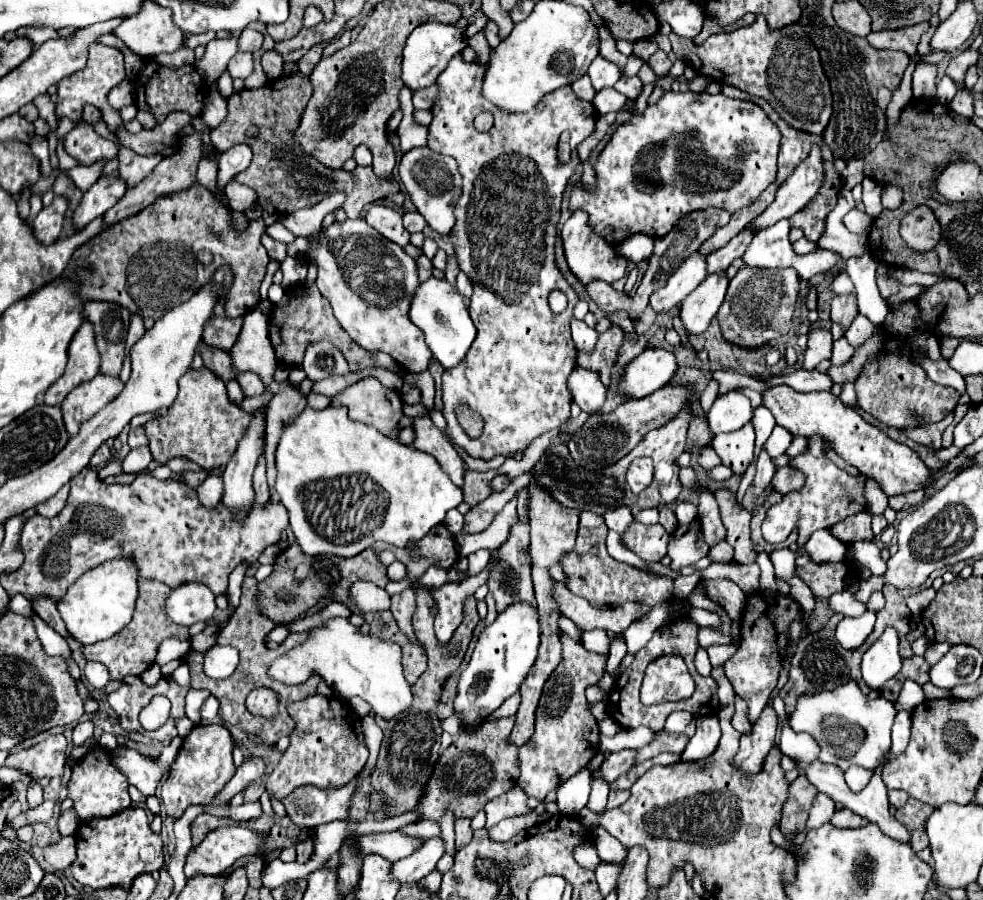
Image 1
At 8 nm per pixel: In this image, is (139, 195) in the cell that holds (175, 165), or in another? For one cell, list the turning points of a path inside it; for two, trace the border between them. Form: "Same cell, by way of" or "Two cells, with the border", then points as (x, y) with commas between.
Same cell, by way of (156, 177)

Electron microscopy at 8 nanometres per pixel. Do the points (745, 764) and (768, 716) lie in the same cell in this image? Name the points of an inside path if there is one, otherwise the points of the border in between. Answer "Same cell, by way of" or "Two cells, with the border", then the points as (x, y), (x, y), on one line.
Same cell, by way of (749, 761), (760, 745)

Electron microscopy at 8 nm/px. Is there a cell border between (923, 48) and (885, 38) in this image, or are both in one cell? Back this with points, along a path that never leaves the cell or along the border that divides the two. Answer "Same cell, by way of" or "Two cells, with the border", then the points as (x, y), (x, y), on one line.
Two cells, with the border (916, 55), (917, 47), (920, 43), (922, 35), (925, 32), (927, 32), (931, 26)

